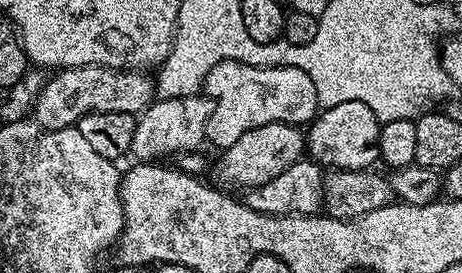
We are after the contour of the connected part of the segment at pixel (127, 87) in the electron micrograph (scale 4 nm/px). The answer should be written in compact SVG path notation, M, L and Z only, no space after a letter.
M82 65L72 69L60 69L57 75L44 84L41 95L37 95L33 110L33 120L40 130L69 129L78 126L79 121L90 113L104 113L105 111L121 111L136 115L149 108L156 100L154 80L146 72L134 69L111 69L107 65Z

